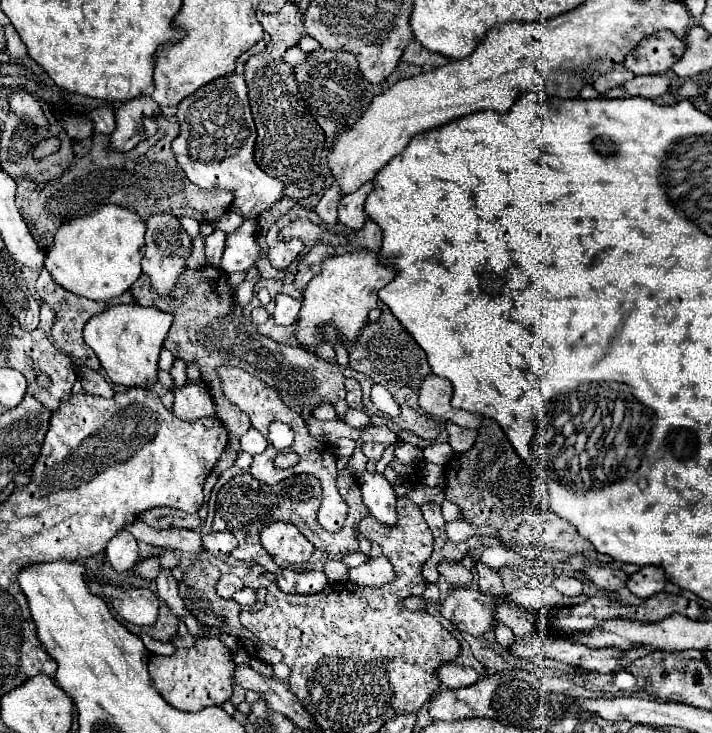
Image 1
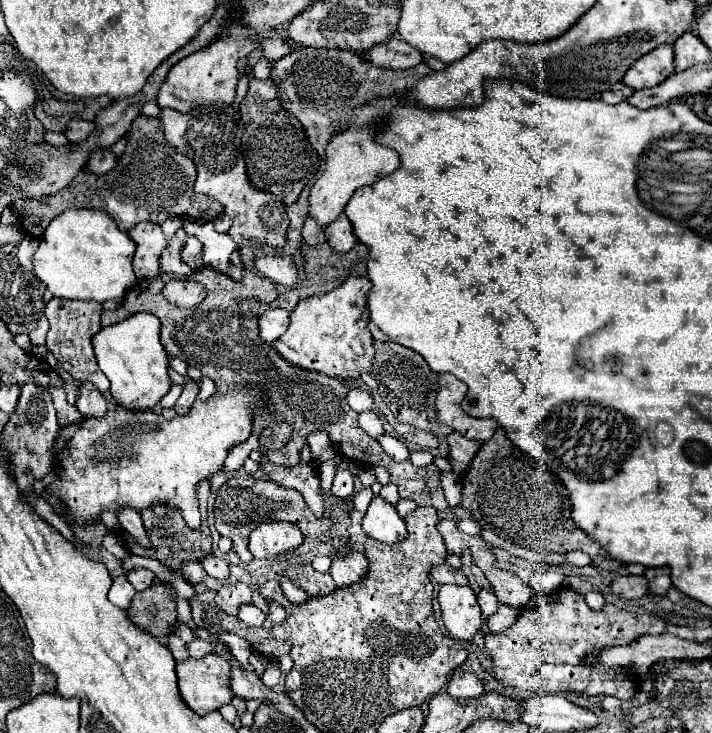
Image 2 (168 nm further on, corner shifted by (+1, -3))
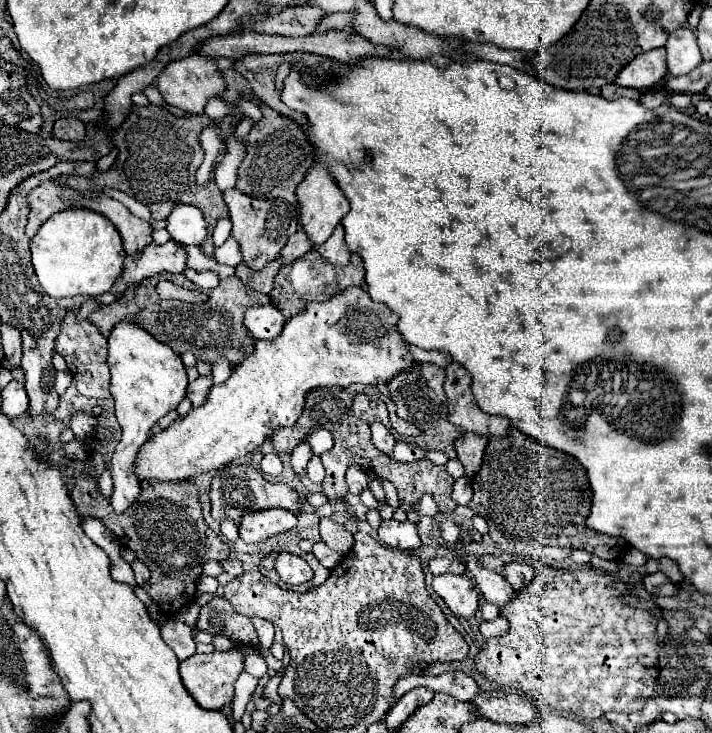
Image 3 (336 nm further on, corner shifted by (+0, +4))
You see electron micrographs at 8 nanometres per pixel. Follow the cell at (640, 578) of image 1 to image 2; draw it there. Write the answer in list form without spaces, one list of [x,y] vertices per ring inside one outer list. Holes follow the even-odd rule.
[[[668,567],[654,569],[654,577],[648,579],[648,591],[652,595],[666,595],[670,585],[672,583],[670,583],[670,569]]]

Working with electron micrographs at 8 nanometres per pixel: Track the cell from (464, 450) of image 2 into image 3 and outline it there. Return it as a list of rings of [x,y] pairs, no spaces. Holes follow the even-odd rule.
[[[463,434],[455,440],[455,450],[457,450],[457,458],[463,464],[463,468],[467,470],[465,476],[473,478],[479,468],[481,468],[481,458],[485,452],[489,438],[485,436],[477,436],[477,434]]]

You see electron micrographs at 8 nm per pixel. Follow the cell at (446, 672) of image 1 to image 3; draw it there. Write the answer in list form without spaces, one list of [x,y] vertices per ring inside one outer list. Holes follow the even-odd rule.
[[[445,672],[439,676],[413,676],[413,674],[409,674],[409,676],[403,676],[403,680],[395,684],[393,704],[405,692],[409,692],[413,686],[427,686],[429,690],[449,694],[459,702],[469,702],[479,692],[479,686],[475,684],[475,680],[463,672]]]

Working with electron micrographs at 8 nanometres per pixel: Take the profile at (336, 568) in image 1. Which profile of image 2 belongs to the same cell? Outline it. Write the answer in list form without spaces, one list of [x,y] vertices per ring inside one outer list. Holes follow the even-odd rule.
[[[296,565],[284,571],[286,577],[290,577],[298,587],[302,587],[308,595],[328,595],[336,589],[336,583],[330,573],[318,573],[312,565]]]

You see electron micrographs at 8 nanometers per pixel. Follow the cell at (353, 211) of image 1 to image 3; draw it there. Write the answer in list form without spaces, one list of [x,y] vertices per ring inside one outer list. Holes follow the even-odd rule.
[[[339,224],[339,226],[335,228],[335,232],[331,234],[331,238],[317,248],[317,252],[319,252],[327,262],[331,262],[333,266],[345,266],[345,264],[349,264],[349,256],[351,256],[351,254],[349,254],[349,250],[347,250],[343,238],[345,238],[345,232],[343,232],[343,226]]]

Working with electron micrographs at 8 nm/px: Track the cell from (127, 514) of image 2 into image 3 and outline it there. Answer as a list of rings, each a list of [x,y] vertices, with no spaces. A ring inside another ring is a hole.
[[[119,322],[109,336],[109,368],[111,368],[111,394],[115,400],[115,416],[123,430],[121,440],[111,458],[113,494],[111,504],[117,512],[127,510],[139,494],[139,478],[135,476],[135,458],[139,446],[149,438],[151,426],[169,410],[175,410],[187,394],[185,366],[169,346],[153,340],[133,322]]]

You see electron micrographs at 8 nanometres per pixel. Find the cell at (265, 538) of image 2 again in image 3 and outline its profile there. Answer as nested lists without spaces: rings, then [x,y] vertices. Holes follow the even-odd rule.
[[[271,508],[271,510],[259,510],[253,514],[245,514],[239,524],[239,536],[249,542],[261,542],[265,538],[271,538],[275,534],[287,532],[297,524],[297,516],[285,508]]]

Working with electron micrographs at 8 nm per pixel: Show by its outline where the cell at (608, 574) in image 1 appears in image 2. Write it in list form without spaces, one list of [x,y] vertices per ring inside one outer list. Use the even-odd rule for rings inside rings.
[[[626,575],[626,577],[616,577],[610,583],[612,593],[624,597],[624,599],[638,599],[642,595],[648,593],[646,589],[646,579],[638,577],[638,575]]]

